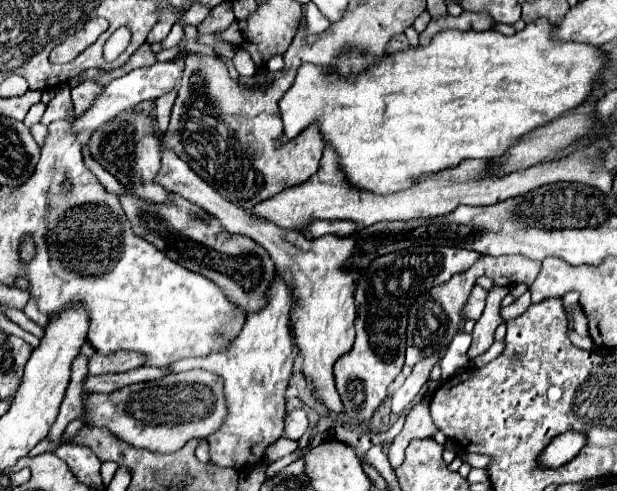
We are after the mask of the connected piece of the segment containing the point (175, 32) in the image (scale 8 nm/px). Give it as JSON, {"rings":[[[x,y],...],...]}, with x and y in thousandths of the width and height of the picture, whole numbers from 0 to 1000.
{"rings":[[[280,53],[277,65],[274,65],[274,73],[271,73],[271,81],[264,81],[261,94],[264,94],[264,98],[280,98],[280,94],[287,94],[287,90],[297,81],[297,73],[300,73],[297,53]]]}

